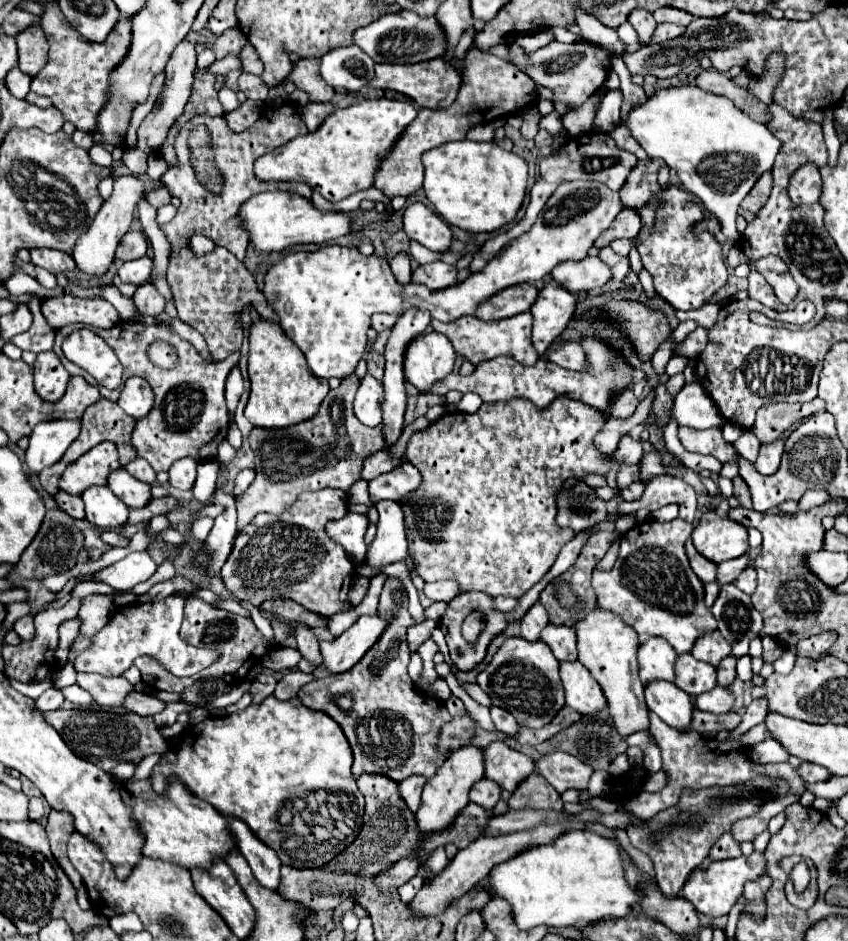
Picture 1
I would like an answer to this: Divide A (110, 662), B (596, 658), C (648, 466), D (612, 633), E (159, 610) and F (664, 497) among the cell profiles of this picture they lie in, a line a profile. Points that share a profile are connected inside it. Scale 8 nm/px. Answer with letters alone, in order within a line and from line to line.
A E
B D
C
F

